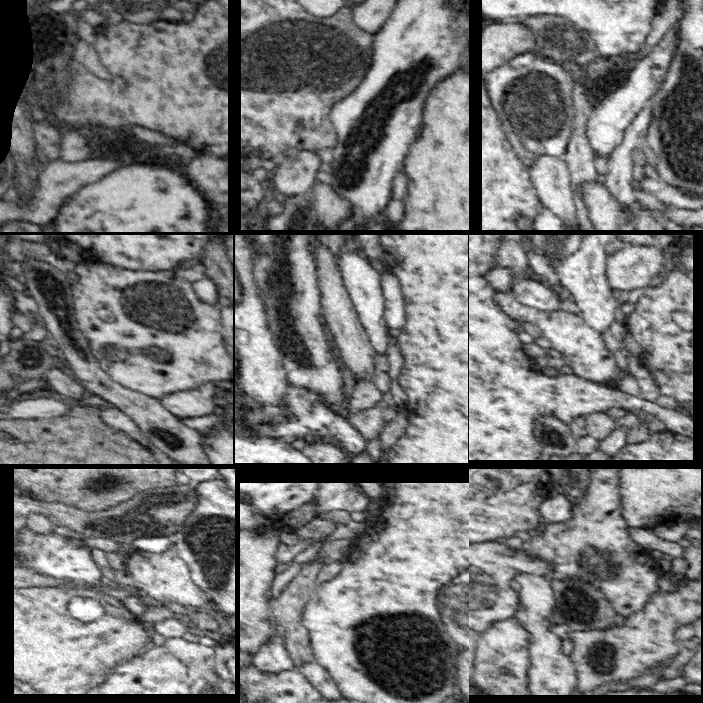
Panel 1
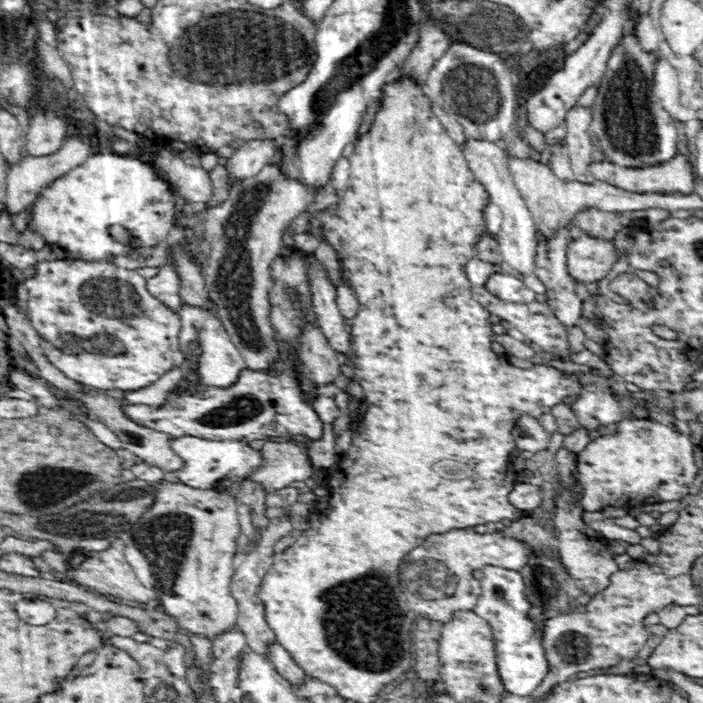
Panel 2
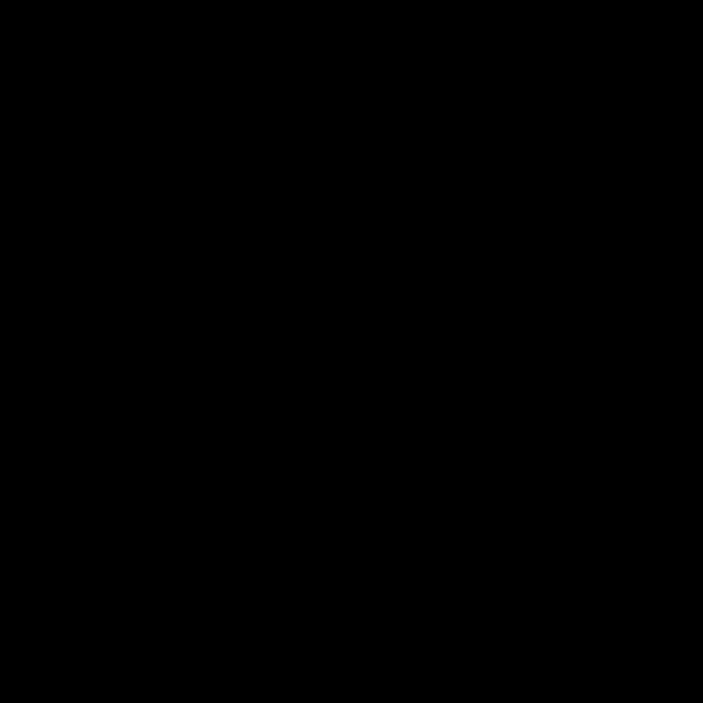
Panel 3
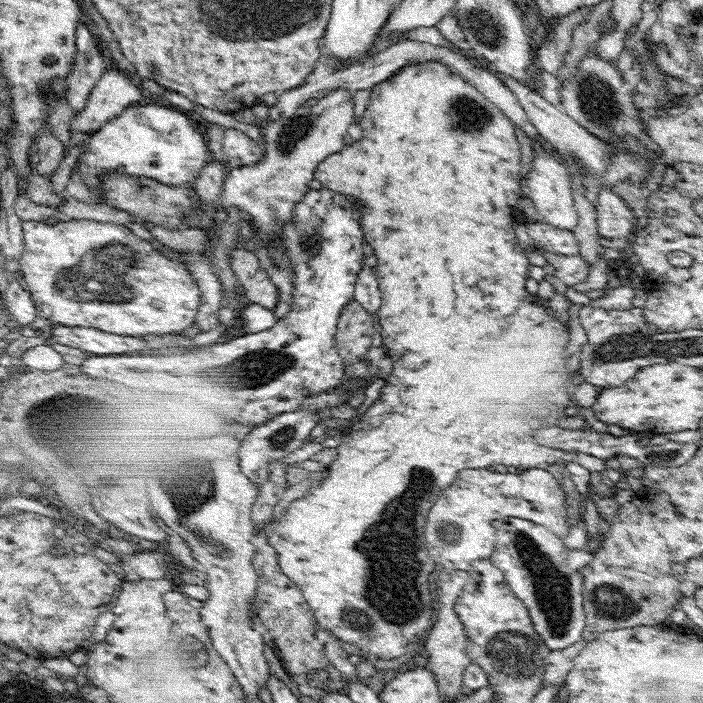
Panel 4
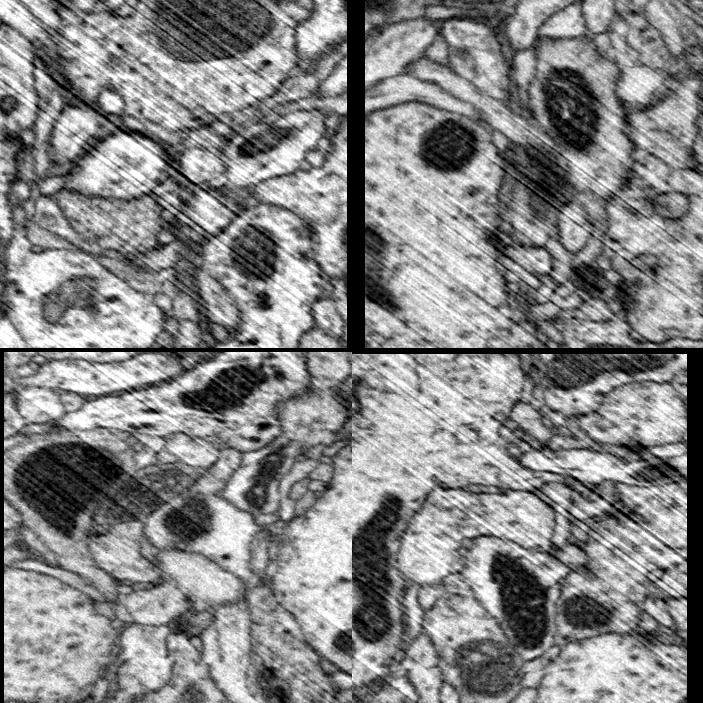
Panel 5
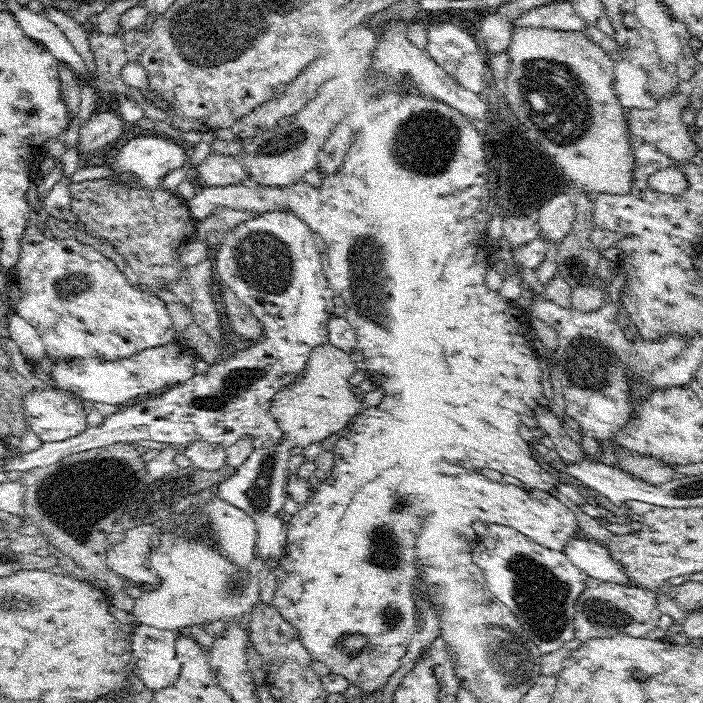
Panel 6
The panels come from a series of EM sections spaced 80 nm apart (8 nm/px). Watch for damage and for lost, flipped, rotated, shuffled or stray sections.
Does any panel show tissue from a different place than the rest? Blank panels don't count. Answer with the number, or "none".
none

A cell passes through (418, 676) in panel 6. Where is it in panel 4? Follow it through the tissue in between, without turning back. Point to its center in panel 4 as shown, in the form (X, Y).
(414, 696)

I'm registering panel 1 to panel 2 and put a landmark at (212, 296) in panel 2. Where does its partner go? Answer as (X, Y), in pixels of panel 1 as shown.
(256, 302)

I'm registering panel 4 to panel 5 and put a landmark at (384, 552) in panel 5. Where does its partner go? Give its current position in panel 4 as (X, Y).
(411, 530)

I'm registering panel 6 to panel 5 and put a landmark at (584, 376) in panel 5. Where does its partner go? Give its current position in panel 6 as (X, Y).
(606, 376)

